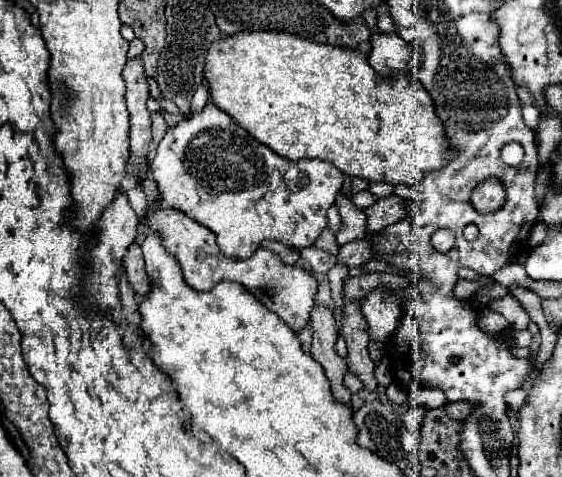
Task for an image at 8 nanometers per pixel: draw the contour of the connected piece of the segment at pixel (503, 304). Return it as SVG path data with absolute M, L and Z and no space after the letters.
M511 294L505 296L505 298L501 298L501 300L491 302L489 306L491 306L491 310L503 314L505 320L507 320L511 326L517 324L519 328L523 328L523 326L527 326L527 322L529 322L529 314L527 314L527 310L525 310L525 308L511 296Z

